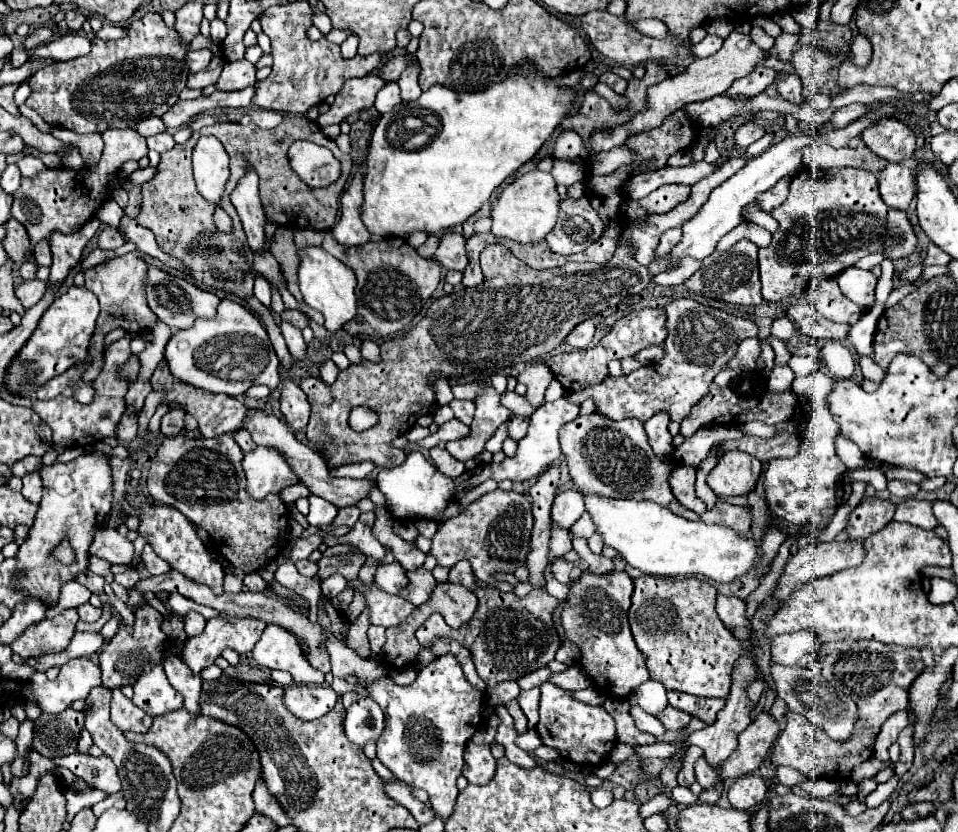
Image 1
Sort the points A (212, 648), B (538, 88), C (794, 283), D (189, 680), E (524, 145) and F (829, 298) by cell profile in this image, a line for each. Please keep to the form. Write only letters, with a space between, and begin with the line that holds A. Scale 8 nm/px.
A
B E
C
D
F

